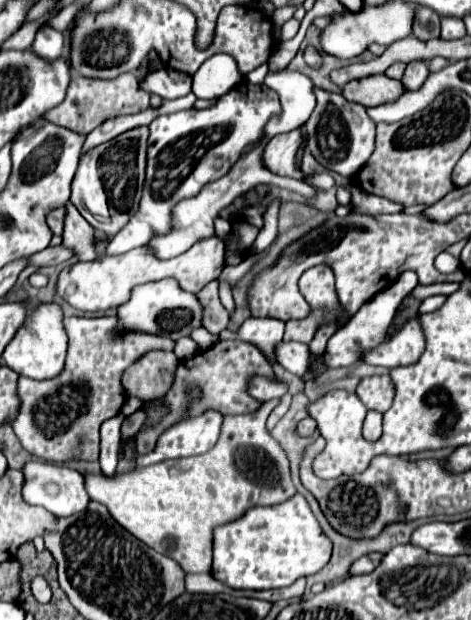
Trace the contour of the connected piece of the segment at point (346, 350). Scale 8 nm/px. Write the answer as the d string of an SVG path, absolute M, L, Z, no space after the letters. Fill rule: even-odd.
M405 271L403 275L399 275L399 279L383 289L379 295L375 295L371 301L367 301L353 317L351 321L347 321L347 325L343 325L327 343L327 365L329 369L337 367L337 365L355 365L359 361L361 351L365 351L367 347L375 347L375 343L379 343L379 339L383 339L383 335L389 331L389 325L395 317L397 307L401 305L401 301L417 287L417 275L413 271Z

